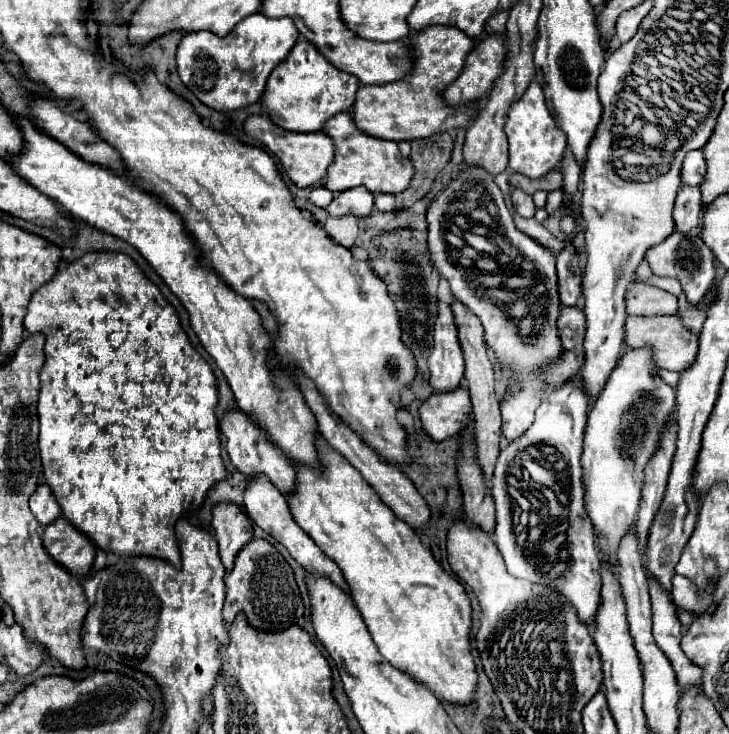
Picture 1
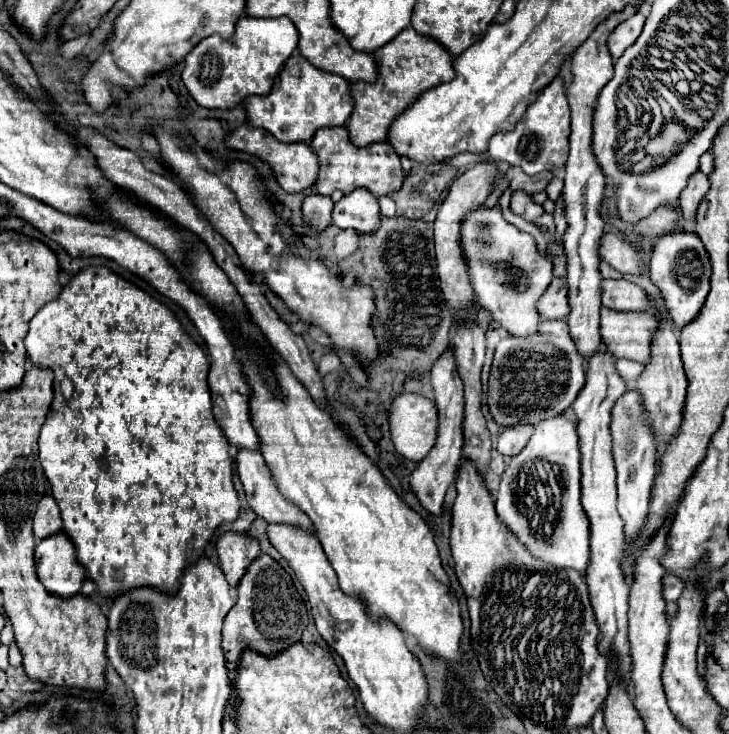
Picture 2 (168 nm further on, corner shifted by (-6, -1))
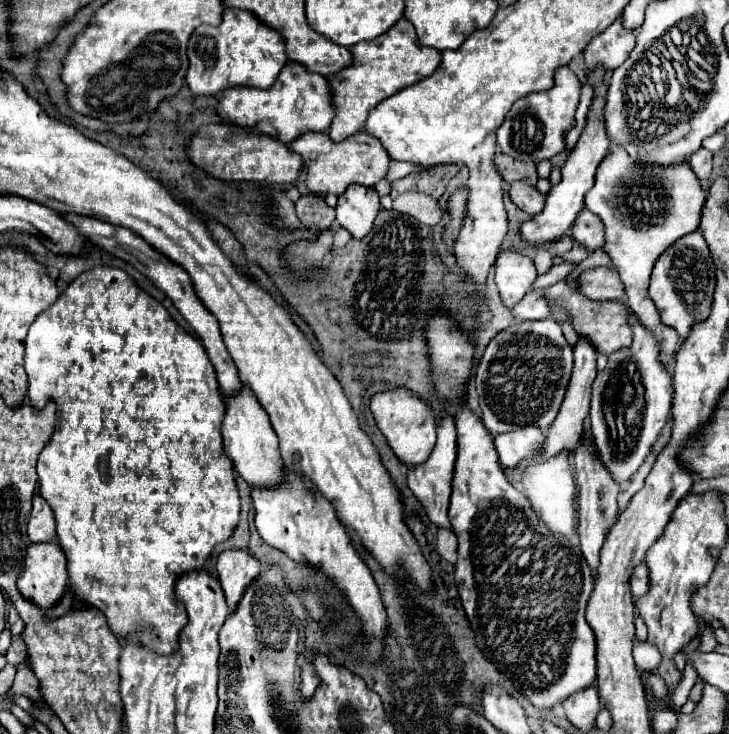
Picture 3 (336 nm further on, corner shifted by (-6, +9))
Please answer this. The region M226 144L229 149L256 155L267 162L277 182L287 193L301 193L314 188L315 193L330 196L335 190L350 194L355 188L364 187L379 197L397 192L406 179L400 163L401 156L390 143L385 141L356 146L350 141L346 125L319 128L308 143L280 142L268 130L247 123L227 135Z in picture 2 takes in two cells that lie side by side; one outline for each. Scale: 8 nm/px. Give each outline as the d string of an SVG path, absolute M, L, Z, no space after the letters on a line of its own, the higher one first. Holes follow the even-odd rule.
M250 123L236 127L227 135L226 144L229 149L256 155L270 165L277 182L287 193L301 193L314 188L320 171L319 158L308 142L280 142L268 130L257 128Z
M345 125L319 128L309 143L320 162L320 171L314 187L314 192L317 194L330 196L335 190L350 194L355 188L364 187L379 197L397 192L404 184L406 176L400 163L401 156L387 141L356 146L350 141Z

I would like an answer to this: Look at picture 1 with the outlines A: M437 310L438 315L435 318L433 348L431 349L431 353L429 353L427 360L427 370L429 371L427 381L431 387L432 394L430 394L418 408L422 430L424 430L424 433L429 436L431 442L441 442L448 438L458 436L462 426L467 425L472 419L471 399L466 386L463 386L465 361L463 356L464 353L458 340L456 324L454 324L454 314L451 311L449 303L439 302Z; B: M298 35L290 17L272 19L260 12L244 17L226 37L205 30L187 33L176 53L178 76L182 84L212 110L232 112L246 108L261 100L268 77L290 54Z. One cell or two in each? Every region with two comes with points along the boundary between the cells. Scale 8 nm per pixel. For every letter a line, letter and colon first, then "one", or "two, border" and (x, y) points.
A: two, border (463, 386), (451, 391), (432, 392)
B: one

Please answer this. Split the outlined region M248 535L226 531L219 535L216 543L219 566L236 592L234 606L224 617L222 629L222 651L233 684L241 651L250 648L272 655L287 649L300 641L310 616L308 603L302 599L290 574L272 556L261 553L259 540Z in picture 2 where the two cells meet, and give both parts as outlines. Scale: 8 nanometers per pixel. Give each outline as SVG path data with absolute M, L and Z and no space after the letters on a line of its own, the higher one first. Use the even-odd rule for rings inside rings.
M226 531L217 538L219 566L229 586L234 589L238 587L251 562L261 556L259 540L248 535L247 532Z
M261 553L251 562L235 592L234 606L224 617L222 629L222 651L233 684L241 651L250 648L261 654L272 655L287 649L300 641L310 616L308 603L302 599L290 574L268 554Z

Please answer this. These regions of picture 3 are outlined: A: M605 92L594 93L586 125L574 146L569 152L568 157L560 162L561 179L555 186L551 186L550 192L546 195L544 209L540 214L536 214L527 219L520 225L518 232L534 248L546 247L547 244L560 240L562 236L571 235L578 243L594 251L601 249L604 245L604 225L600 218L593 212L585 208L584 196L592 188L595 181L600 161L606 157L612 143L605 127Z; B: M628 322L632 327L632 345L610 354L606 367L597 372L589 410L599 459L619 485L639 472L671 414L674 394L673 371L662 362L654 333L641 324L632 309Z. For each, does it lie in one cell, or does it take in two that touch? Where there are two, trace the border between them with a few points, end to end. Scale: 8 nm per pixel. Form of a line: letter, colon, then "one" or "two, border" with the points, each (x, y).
A: two, border (584, 207), (571, 224), (569, 228), (570, 234)
B: one

